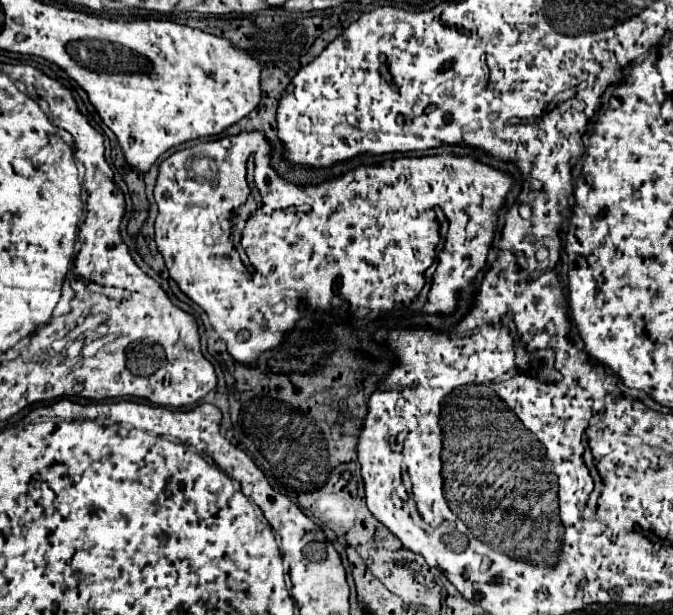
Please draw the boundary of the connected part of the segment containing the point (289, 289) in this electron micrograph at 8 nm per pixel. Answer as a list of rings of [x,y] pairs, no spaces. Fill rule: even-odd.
[[[259,131],[239,133],[217,141],[201,141],[199,145],[177,151],[165,159],[159,167],[155,185],[158,207],[155,243],[165,259],[169,275],[179,283],[181,291],[209,315],[213,329],[239,363],[255,365],[259,355],[279,349],[287,333],[293,331],[293,325],[314,310],[347,311],[353,316],[361,307],[392,309],[397,304],[417,301],[427,281],[425,273],[435,263],[437,245],[441,243],[441,223],[435,215],[437,205],[441,205],[449,219],[449,233],[445,249],[438,253],[437,269],[422,312],[425,315],[453,315],[457,311],[459,291],[469,287],[487,263],[499,211],[513,187],[511,173],[481,163],[475,155],[445,151],[441,155],[387,159],[379,165],[361,163],[323,185],[295,185],[271,167],[271,149],[265,133]],[[253,151],[255,175],[251,185],[247,179],[247,161]],[[251,197],[259,201],[261,209],[253,213],[255,227],[243,229],[241,247],[253,269],[241,261],[239,251],[231,241],[233,211]]]

